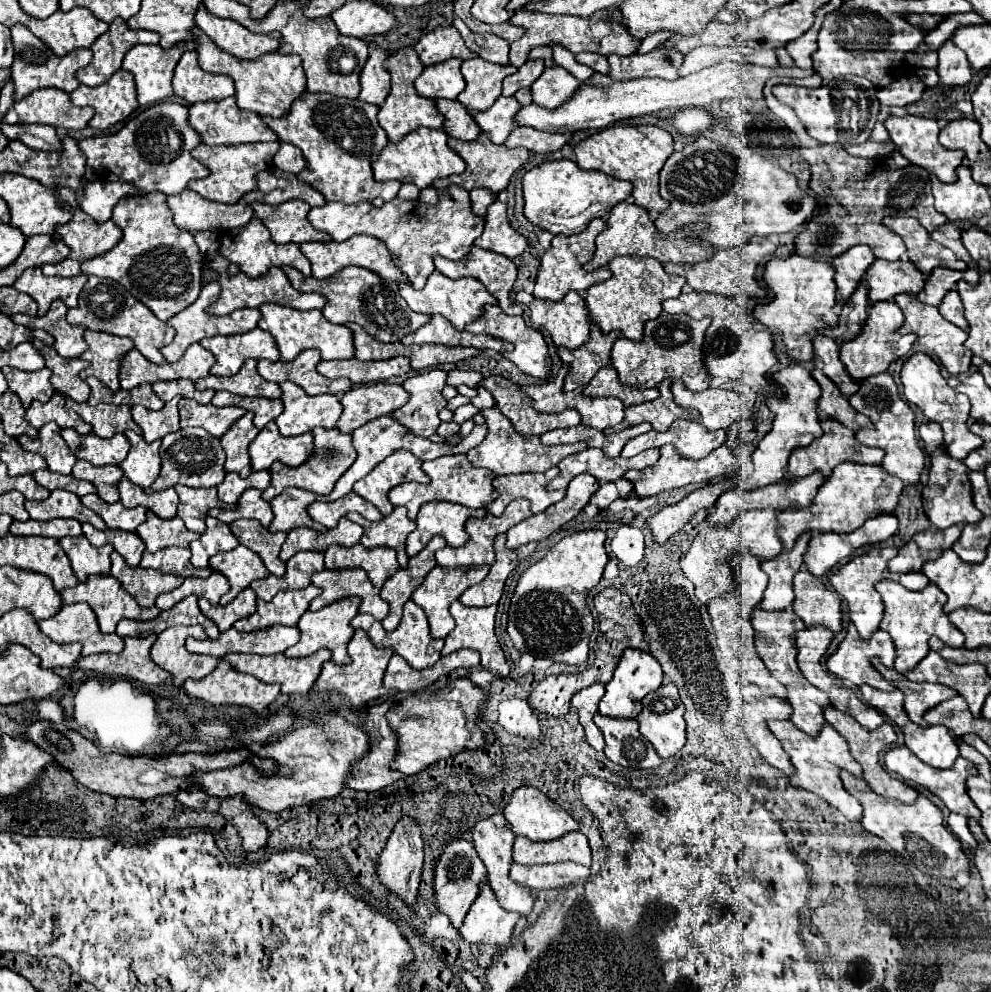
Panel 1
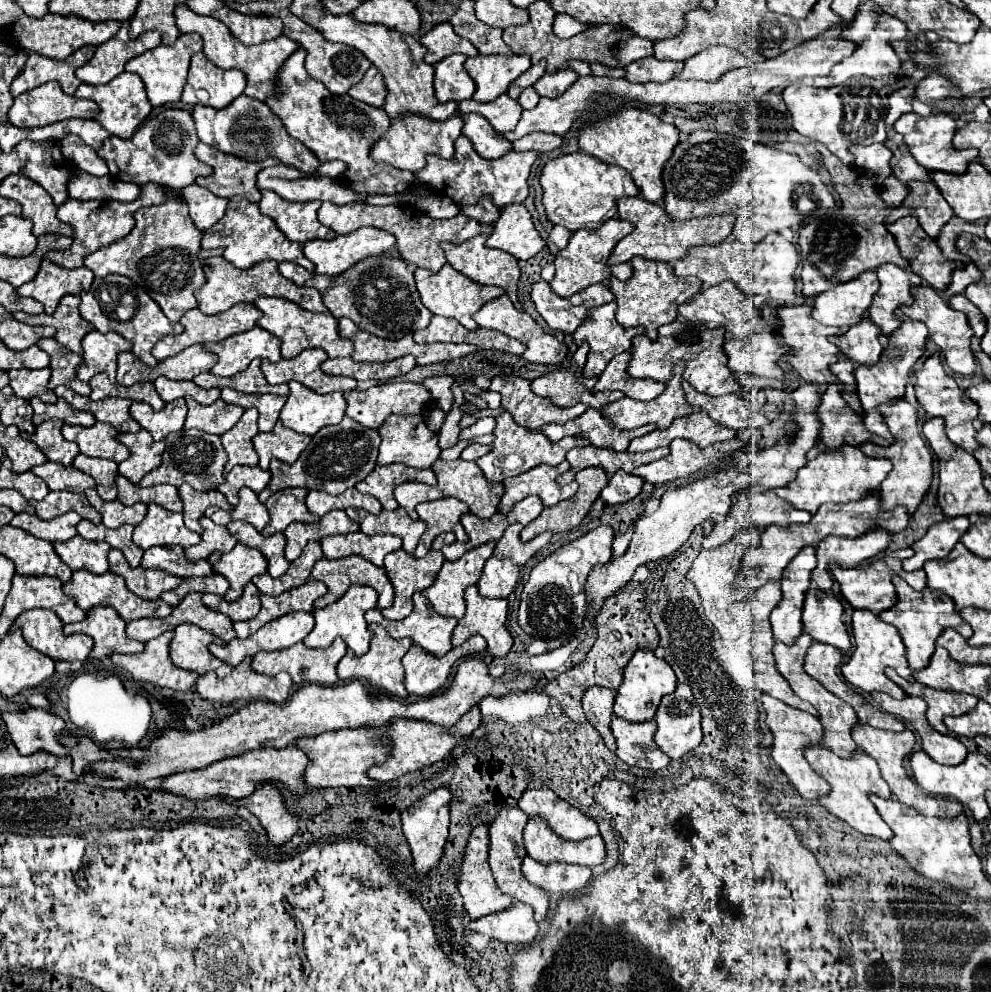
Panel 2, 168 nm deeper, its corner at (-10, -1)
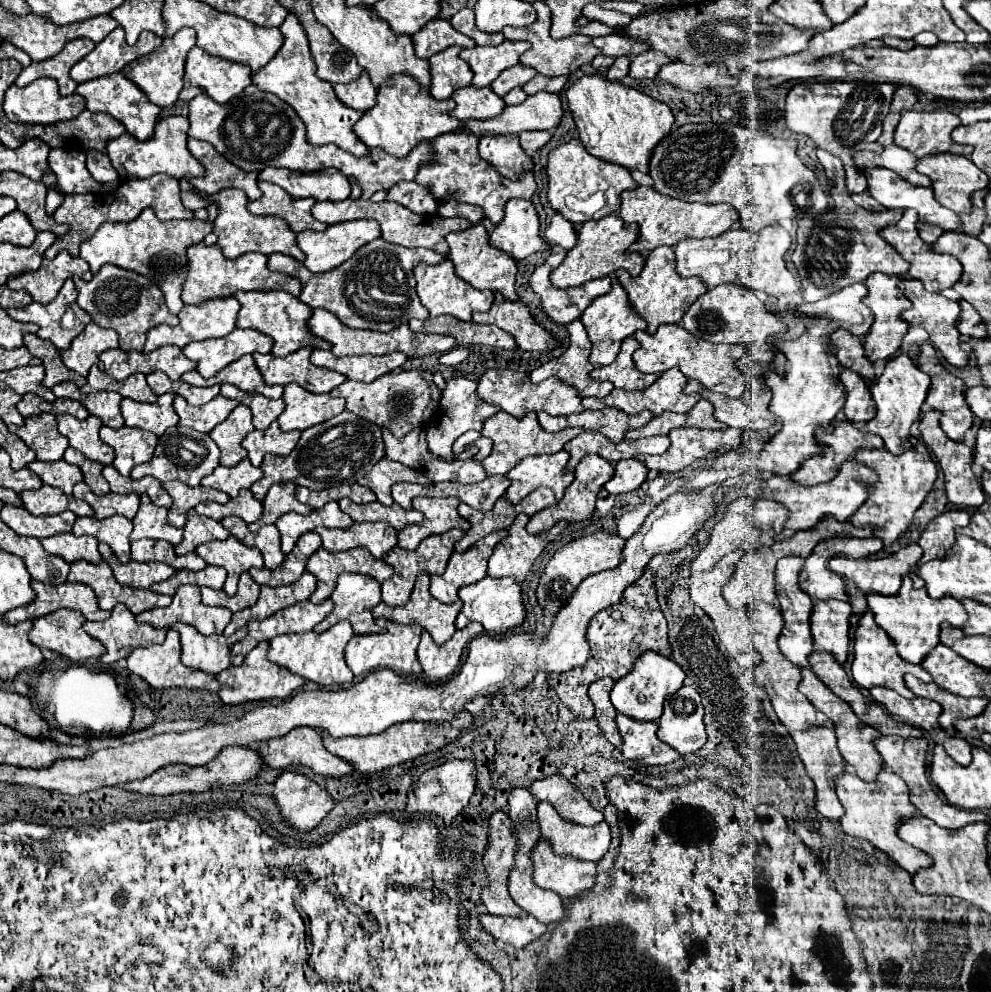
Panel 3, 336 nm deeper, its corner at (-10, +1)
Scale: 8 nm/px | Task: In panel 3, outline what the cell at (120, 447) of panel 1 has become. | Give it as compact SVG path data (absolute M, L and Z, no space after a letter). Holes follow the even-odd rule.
M68 414L58 416L58 432L62 436L68 436L70 446L78 452L82 452L90 460L98 460L102 464L112 464L114 450L108 448L100 436L98 430L102 428L102 420L96 416L88 416L86 420L76 420Z

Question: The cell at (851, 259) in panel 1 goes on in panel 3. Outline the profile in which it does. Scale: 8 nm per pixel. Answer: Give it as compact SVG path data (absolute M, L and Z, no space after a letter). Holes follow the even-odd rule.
M850 284L836 294L830 294L814 304L798 306L798 312L804 316L818 316L836 322L838 326L850 330L856 336L866 336L872 326L872 312L864 304L868 288L860 284Z

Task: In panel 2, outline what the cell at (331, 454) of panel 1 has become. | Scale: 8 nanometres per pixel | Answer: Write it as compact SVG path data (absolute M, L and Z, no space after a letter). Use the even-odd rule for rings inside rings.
M344 416L340 424L316 432L308 448L304 448L304 452L298 456L294 464L272 460L270 462L272 480L258 494L258 498L266 502L274 492L292 486L300 486L306 490L324 490L328 494L342 494L346 488L354 488L356 482L364 480L372 472L378 458L378 446L380 446L378 430L364 428L362 424L356 424L354 420Z

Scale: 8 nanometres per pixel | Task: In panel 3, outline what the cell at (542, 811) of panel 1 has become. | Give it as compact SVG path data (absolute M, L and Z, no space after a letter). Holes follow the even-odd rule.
M548 776L548 778L536 780L530 786L530 790L536 800L550 802L556 808L556 812L572 824L596 826L604 820L604 816L588 804L588 800L580 794L580 790L576 790L562 776Z

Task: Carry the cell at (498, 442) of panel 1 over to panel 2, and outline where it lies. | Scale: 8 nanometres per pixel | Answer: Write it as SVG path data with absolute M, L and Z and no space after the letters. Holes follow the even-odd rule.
M508 412L496 416L496 428L494 428L494 450L482 458L476 460L476 464L480 466L480 470L484 472L484 476L490 482L502 482L508 476L518 476L538 464L550 464L550 466L558 466L564 458L566 452L578 446L586 446L590 440L584 440L580 436L566 436L560 442L550 442L542 432L530 432L528 428L518 426L512 416Z

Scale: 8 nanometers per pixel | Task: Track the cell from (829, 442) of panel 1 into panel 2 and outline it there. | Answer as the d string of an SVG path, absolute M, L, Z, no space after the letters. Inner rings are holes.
M844 446L836 452L820 452L816 460L806 464L804 468L798 470L798 476L792 484L786 486L786 492L792 490L794 496L798 494L798 506L800 510L808 510L814 514L822 504L826 502L836 502L836 504L846 504L852 500L862 500L868 492L876 492L884 480L884 476L892 470L890 460L884 458L870 458L862 454L860 448L854 446Z

